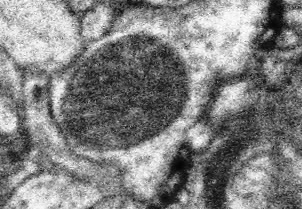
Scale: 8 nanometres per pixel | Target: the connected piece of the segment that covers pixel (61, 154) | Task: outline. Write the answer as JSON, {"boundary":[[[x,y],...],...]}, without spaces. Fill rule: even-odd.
{"boundary":[[[24,73],[24,81],[22,81],[22,103],[20,112],[22,113],[21,123],[19,125],[19,131],[25,133],[25,137],[28,138],[28,142],[32,146],[38,146],[53,165],[61,167],[70,173],[73,173],[80,179],[91,179],[94,181],[100,173],[100,166],[89,162],[84,157],[77,157],[72,154],[72,150],[66,142],[66,138],[62,133],[60,127],[52,117],[50,109],[49,93],[49,76],[42,73]]]}

